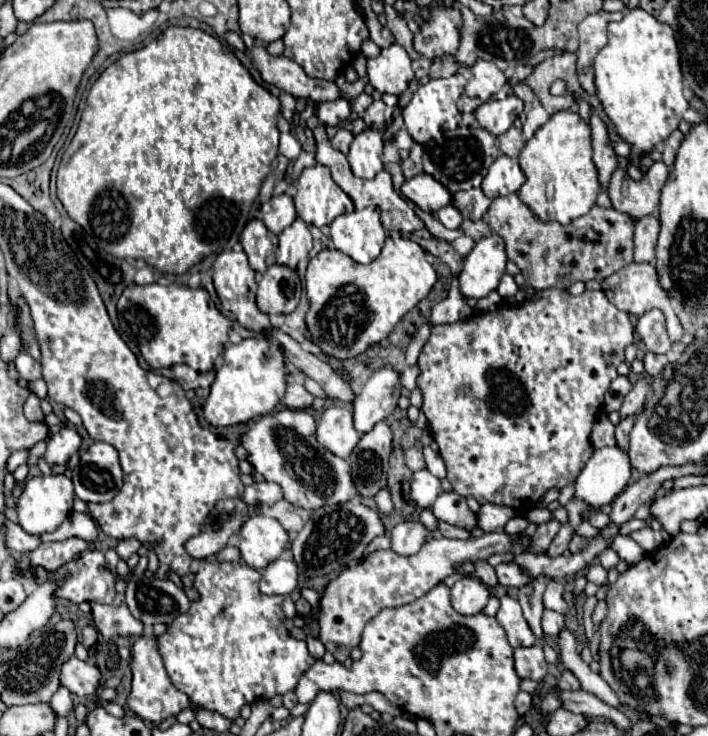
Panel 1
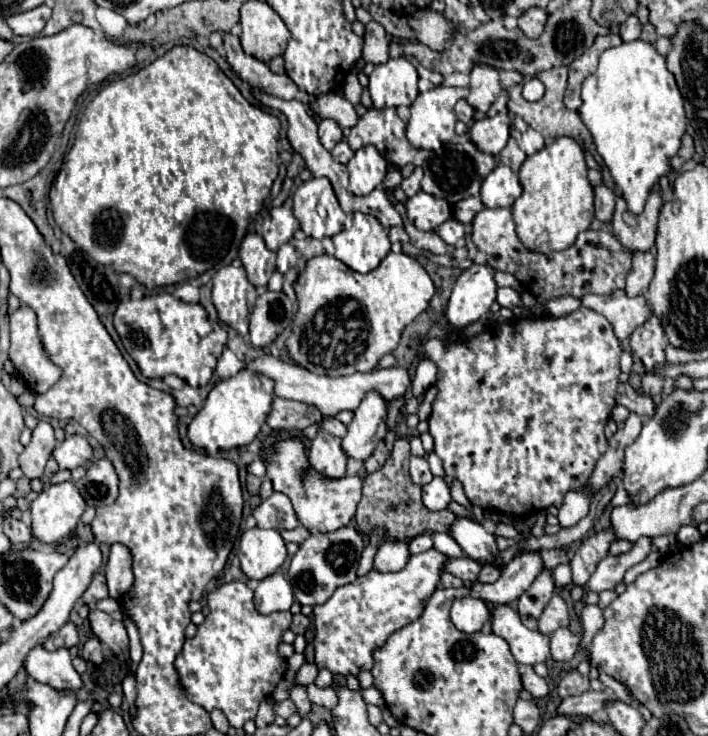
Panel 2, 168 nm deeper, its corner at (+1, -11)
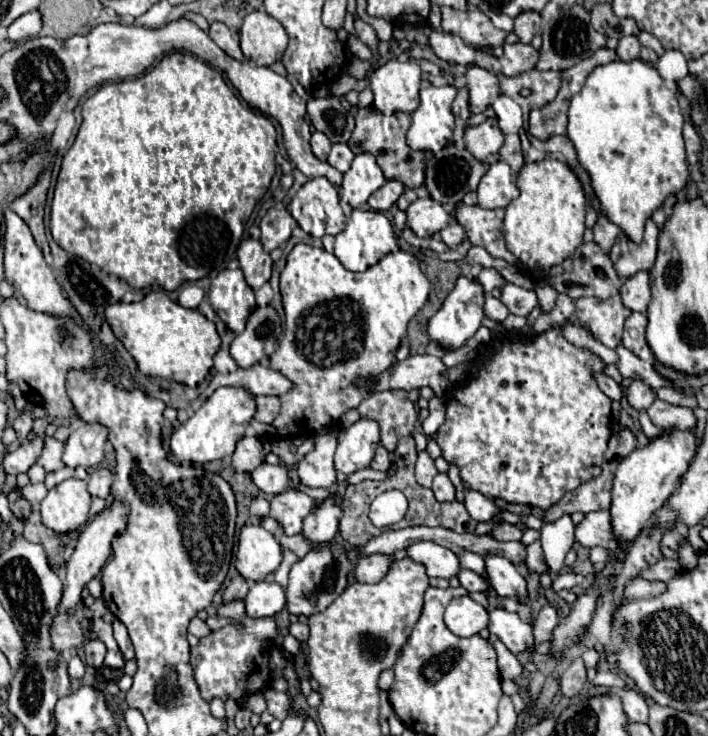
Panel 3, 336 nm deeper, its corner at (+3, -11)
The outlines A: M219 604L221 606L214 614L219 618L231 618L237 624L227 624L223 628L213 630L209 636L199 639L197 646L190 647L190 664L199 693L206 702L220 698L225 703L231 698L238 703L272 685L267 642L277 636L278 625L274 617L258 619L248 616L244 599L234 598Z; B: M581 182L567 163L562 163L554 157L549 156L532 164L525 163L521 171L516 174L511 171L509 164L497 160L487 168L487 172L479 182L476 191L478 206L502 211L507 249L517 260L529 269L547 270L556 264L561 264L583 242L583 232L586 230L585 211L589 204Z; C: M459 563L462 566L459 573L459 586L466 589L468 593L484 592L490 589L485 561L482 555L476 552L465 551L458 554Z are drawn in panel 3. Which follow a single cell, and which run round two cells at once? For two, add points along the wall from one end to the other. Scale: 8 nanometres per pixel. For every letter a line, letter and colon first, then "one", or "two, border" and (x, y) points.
A: one
B: two, border (515, 174), (518, 194), (502, 211)
C: two, border (462, 569), (472, 569), (487, 579)

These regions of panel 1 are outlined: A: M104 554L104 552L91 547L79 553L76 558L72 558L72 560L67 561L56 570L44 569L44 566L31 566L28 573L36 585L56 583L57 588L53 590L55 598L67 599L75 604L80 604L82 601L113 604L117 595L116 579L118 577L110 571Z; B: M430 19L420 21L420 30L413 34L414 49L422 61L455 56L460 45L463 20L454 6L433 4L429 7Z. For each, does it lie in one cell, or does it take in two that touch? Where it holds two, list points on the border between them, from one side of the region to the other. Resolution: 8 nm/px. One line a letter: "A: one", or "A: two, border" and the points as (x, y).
A: one
B: one

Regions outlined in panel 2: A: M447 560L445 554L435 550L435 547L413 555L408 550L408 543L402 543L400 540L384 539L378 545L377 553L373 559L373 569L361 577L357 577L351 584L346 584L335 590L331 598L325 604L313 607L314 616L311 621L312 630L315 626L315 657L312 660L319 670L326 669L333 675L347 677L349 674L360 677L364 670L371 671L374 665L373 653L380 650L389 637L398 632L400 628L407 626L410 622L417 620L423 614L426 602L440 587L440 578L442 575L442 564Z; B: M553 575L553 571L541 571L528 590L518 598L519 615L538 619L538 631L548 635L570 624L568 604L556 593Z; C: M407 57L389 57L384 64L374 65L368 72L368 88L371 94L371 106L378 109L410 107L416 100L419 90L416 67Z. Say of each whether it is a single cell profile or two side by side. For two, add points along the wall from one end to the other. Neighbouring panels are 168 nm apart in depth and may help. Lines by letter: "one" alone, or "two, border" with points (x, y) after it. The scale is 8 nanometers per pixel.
A: two, border (411, 555), (406, 564), (397, 571), (381, 572), (372, 569)
B: two, border (555, 592), (542, 609), (538, 619)
C: one

